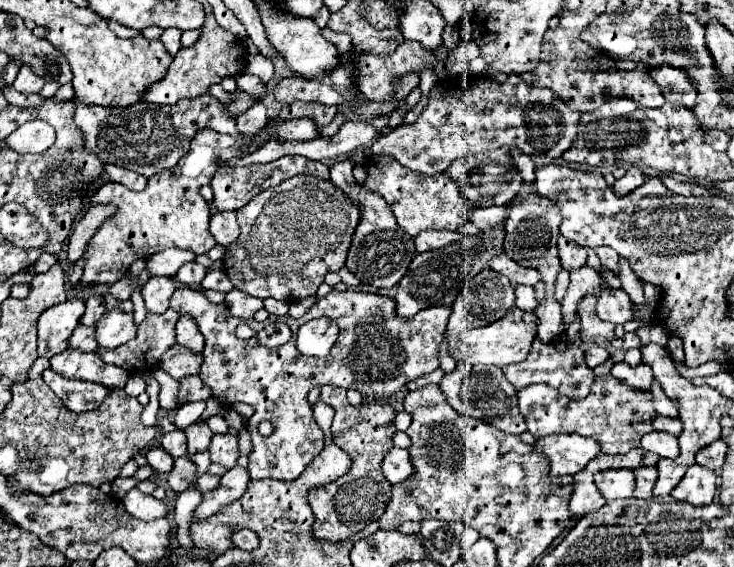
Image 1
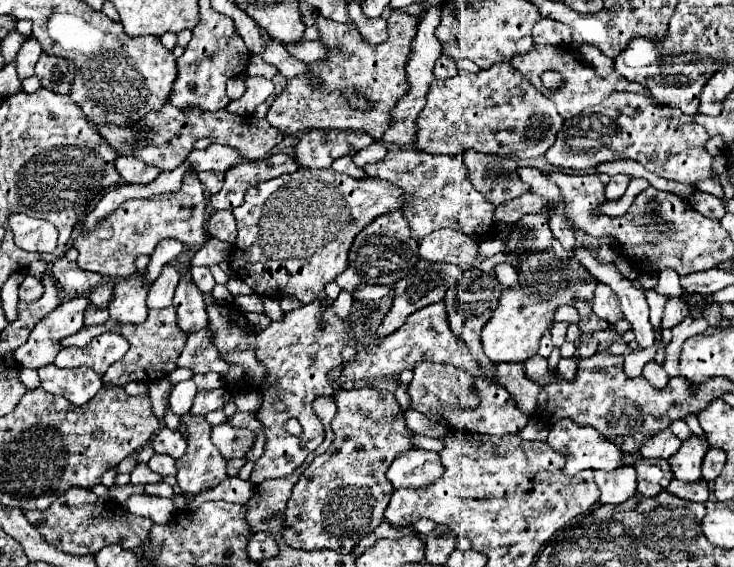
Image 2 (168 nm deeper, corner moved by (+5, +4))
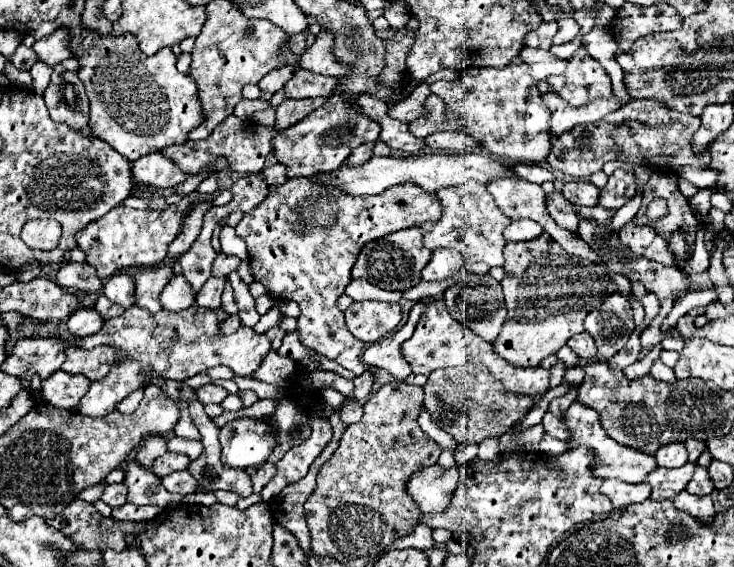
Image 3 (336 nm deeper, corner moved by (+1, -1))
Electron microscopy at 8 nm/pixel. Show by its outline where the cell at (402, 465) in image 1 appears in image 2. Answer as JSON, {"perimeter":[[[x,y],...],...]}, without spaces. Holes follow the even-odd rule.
{"perimeter":[[[412,449],[396,455],[394,463],[388,467],[386,477],[388,481],[398,487],[424,487],[430,485],[436,477],[444,471],[438,453]]]}

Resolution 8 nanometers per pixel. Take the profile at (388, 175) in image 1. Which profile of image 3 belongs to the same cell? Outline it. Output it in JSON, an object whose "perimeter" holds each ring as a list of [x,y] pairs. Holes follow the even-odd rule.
{"perimeter":[[[466,182],[462,186],[442,188],[436,194],[442,202],[444,216],[440,222],[426,222],[422,226],[424,246],[432,252],[440,248],[454,248],[464,256],[466,262],[486,262],[488,266],[502,266],[502,250],[506,246],[502,232],[512,220],[498,210],[486,186],[478,182]]]}

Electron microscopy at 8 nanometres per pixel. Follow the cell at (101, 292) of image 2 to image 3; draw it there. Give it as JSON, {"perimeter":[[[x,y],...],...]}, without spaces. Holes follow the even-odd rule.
{"perimeter":[[[116,274],[104,284],[102,294],[122,308],[130,308],[134,304],[134,278],[130,274]]]}

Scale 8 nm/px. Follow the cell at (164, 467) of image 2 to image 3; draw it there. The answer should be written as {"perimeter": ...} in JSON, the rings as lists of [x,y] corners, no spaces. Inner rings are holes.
{"perimeter":[[[188,470],[172,472],[170,476],[164,476],[164,478],[162,478],[162,484],[164,484],[164,488],[166,488],[168,492],[178,492],[178,494],[182,494],[182,496],[198,492],[198,482],[194,480],[194,476],[190,476]]]}

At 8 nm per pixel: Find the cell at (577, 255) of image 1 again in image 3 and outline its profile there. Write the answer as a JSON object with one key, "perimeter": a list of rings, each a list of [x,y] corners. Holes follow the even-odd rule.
{"perimeter":[[[554,190],[546,196],[546,208],[548,208],[548,214],[556,220],[558,226],[576,232],[580,216],[576,214],[576,208],[568,200],[564,200],[560,190]]]}

